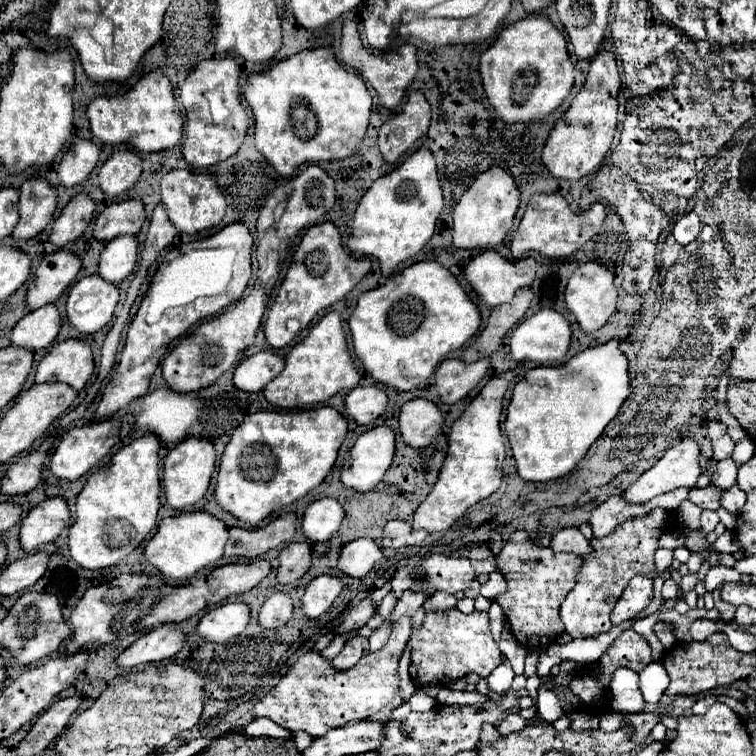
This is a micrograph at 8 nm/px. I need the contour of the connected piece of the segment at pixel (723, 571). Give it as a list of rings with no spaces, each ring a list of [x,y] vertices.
[[[712,565],[708,569],[708,573],[706,573],[706,589],[708,591],[714,591],[720,583],[726,583],[726,581],[740,581],[740,573],[726,565]]]

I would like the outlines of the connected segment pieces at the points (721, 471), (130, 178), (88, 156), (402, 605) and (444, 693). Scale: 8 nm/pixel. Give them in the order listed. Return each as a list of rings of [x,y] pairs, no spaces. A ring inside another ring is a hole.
[[[732,459],[718,461],[718,471],[716,471],[716,477],[712,483],[716,487],[720,487],[722,491],[726,491],[728,487],[732,487],[736,483],[736,465]]]
[[[118,151],[114,153],[98,173],[100,189],[106,197],[116,199],[128,193],[142,175],[142,161],[132,151]]]
[[[76,141],[60,161],[58,167],[60,185],[66,189],[82,185],[88,179],[88,175],[96,169],[96,163],[98,163],[98,147],[92,141]]]
[[[404,591],[404,595],[398,599],[398,603],[396,603],[396,607],[394,607],[394,611],[392,611],[392,615],[390,615],[390,623],[394,623],[394,621],[398,621],[400,617],[404,617],[404,615],[408,615],[408,617],[412,617],[420,607],[422,607],[422,603],[424,603],[424,593],[420,593],[420,591]]]
[[[442,686],[437,697],[440,705],[473,705],[486,702],[489,697],[477,691],[454,691],[447,686]]]

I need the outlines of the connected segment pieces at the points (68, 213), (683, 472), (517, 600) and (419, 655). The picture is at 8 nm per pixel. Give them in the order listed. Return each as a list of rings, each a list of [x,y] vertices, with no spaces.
[[[86,193],[72,197],[72,201],[64,207],[60,217],[54,221],[50,241],[60,249],[66,247],[68,243],[74,243],[76,239],[82,237],[92,217],[94,217],[92,197],[88,197]]]
[[[684,439],[684,441],[680,441],[678,445],[674,445],[672,449],[668,449],[668,451],[664,453],[664,457],[654,463],[652,469],[648,469],[646,473],[642,473],[642,475],[624,491],[626,503],[642,505],[642,503],[650,501],[652,497],[656,497],[656,495],[660,495],[660,493],[668,493],[668,491],[678,489],[678,487],[686,487],[686,489],[696,487],[696,481],[698,481],[698,475],[700,475],[698,457],[700,457],[700,453],[698,453],[698,443],[696,443],[694,439]]]
[[[516,531],[506,547],[498,553],[496,561],[498,571],[508,581],[506,593],[496,597],[496,601],[504,609],[506,621],[510,623],[516,641],[530,651],[546,649],[550,641],[564,631],[564,625],[558,617],[560,603],[574,587],[584,559],[574,553],[554,553],[548,547],[536,545],[524,531]]]
[[[454,609],[446,615],[426,615],[422,629],[412,631],[410,637],[412,647],[412,663],[410,663],[410,677],[414,685],[438,683],[448,685],[454,679],[466,677],[468,673],[478,673],[480,677],[488,677],[502,661],[502,653],[498,643],[492,639],[490,633],[490,617],[488,613],[474,611],[470,615]]]

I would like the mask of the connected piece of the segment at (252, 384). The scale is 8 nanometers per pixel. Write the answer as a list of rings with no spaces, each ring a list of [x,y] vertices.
[[[262,351],[246,361],[242,361],[234,371],[234,385],[244,393],[262,391],[280,371],[284,369],[284,359],[276,353]]]

